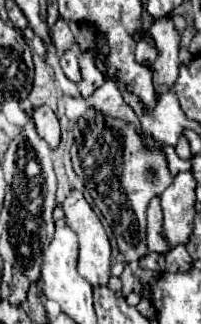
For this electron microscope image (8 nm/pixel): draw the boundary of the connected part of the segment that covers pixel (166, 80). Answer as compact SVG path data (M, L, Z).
M171 17L157 19L149 29L154 40L159 57L151 65L157 93L165 93L173 87L177 75L179 75L179 45L181 45L181 33L175 29Z

